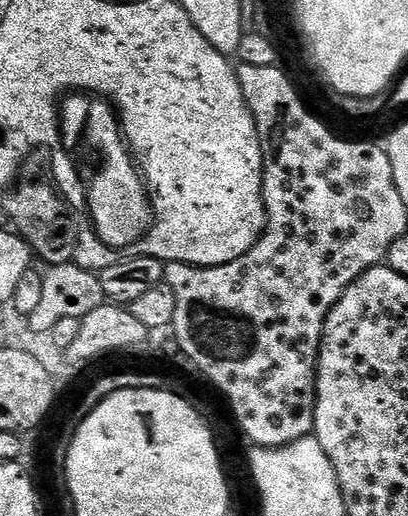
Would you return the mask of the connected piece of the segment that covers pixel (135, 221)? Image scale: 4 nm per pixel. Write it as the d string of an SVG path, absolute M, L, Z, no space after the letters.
M91 100L83 141L97 152L97 157L101 160L93 182L89 181L87 185L89 217L93 220L91 229L103 244L116 251L124 251L128 245L136 246L153 223L153 207L149 204L145 179L137 168L129 146L125 144L117 111L108 100Z

